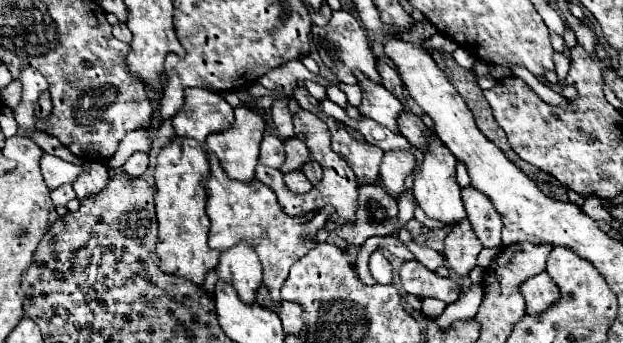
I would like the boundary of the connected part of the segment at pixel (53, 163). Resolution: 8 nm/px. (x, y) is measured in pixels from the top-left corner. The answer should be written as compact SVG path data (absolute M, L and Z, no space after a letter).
M48 153L42 155L40 167L42 167L42 177L44 177L50 191L62 187L64 183L74 183L78 173L82 173L82 167L72 165L68 161L58 159L54 155L48 155Z

